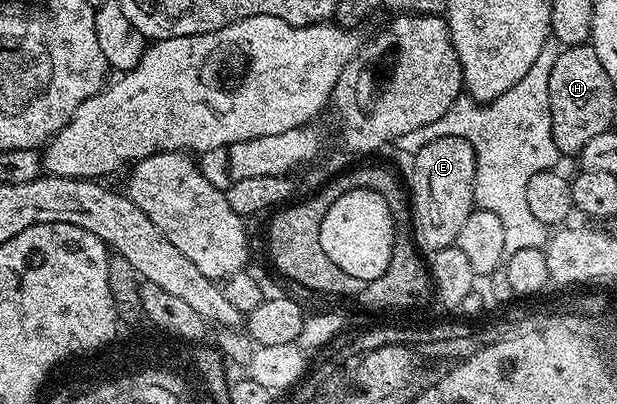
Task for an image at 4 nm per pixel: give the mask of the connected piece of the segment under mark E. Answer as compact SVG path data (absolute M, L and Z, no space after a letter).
M437 137L437 141L429 141L421 150L410 156L411 172L405 178L405 187L409 192L411 205L411 234L415 246L420 252L430 253L446 247L455 246L457 233L461 233L461 225L465 225L465 217L476 210L475 205L475 154L461 137Z

